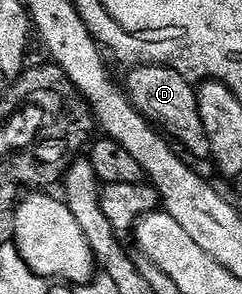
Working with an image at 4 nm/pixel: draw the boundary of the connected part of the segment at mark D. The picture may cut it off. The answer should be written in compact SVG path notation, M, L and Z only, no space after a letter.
M136 66L129 73L126 82L124 81L124 89L134 107L159 130L169 135L191 159L209 159L208 132L204 128L204 120L201 119L198 107L198 91L192 85L191 79L180 76L180 72L167 66Z

